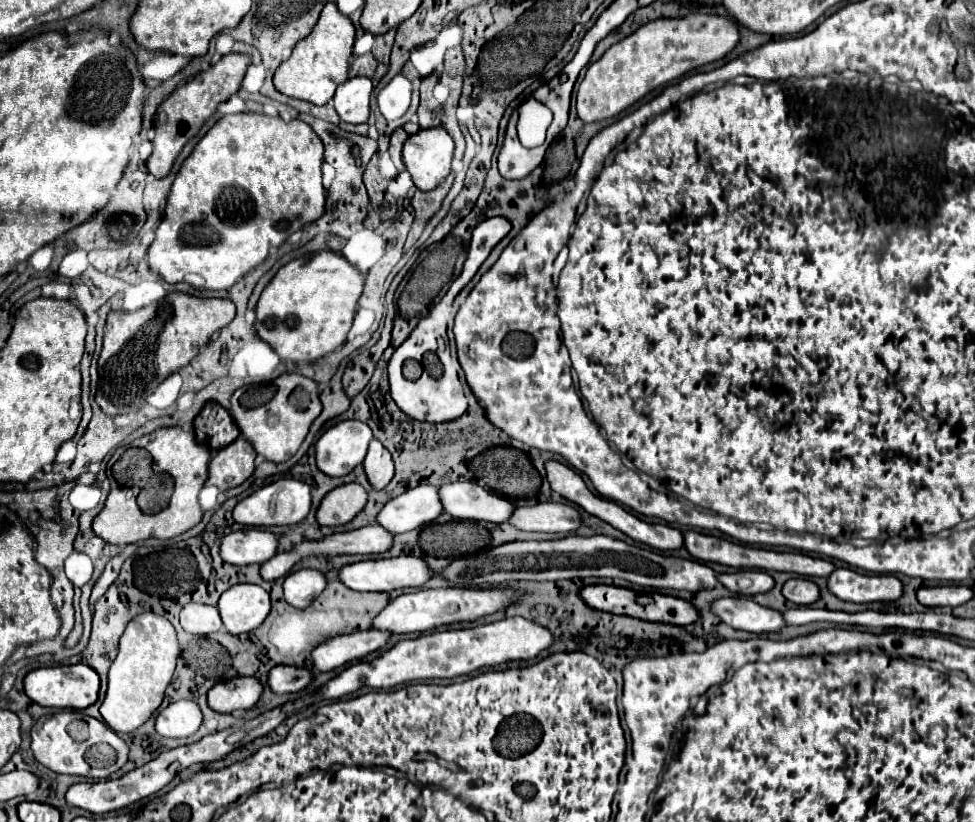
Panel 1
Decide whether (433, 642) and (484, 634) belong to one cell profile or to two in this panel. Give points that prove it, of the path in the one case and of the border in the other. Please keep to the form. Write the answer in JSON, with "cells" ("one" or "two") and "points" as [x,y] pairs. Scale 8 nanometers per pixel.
{"cells":"one","points":[[456,646],[466,639]]}

